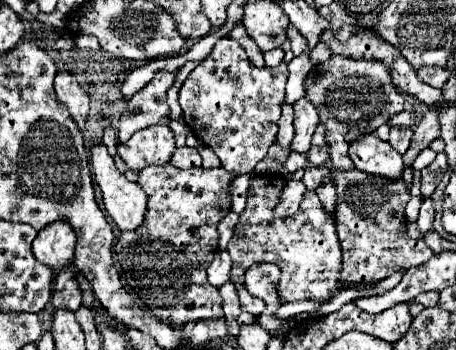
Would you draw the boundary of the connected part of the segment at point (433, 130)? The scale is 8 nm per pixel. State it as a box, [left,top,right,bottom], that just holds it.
[404,104,440,166]

